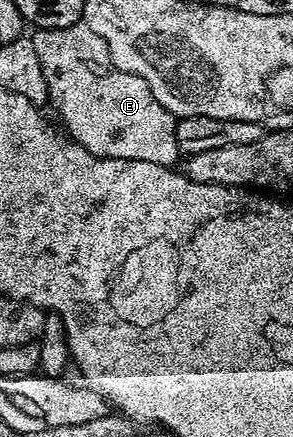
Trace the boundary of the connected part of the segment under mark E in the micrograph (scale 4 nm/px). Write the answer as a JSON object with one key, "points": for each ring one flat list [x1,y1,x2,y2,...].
{"points":[[85,22,75,26,56,28,55,30,35,29,32,39,43,69,44,80,49,90,49,101,58,109,60,117,66,121,64,130,73,141,79,142,92,156,97,158,115,158,116,160,148,160,148,164,160,164,173,167,180,158,176,144,176,115,168,112,164,104,152,96,152,88,128,72,118,70,108,52,108,44,92,32]]}

